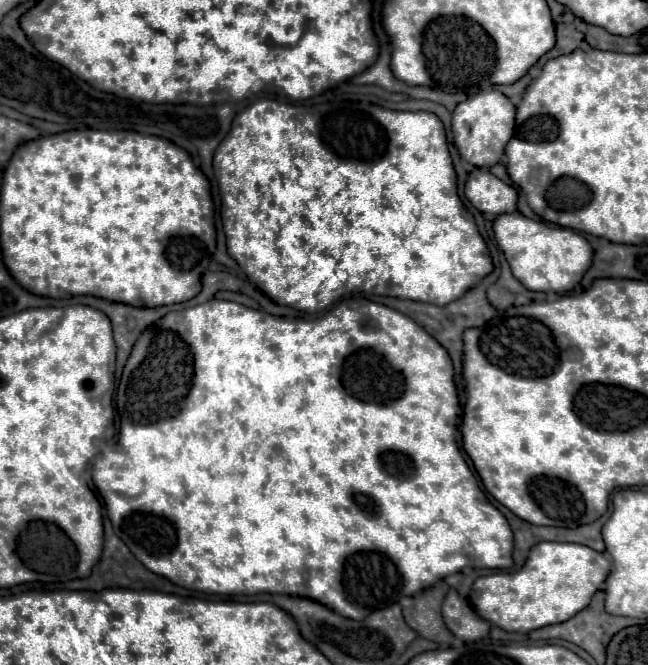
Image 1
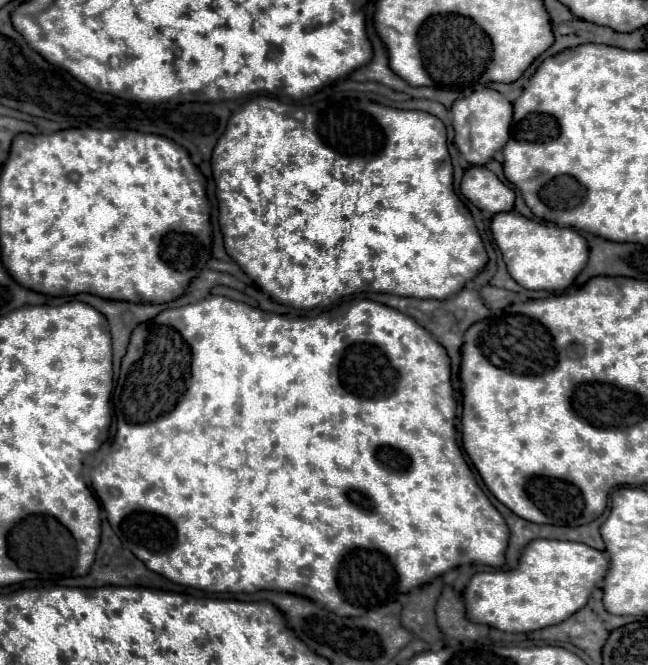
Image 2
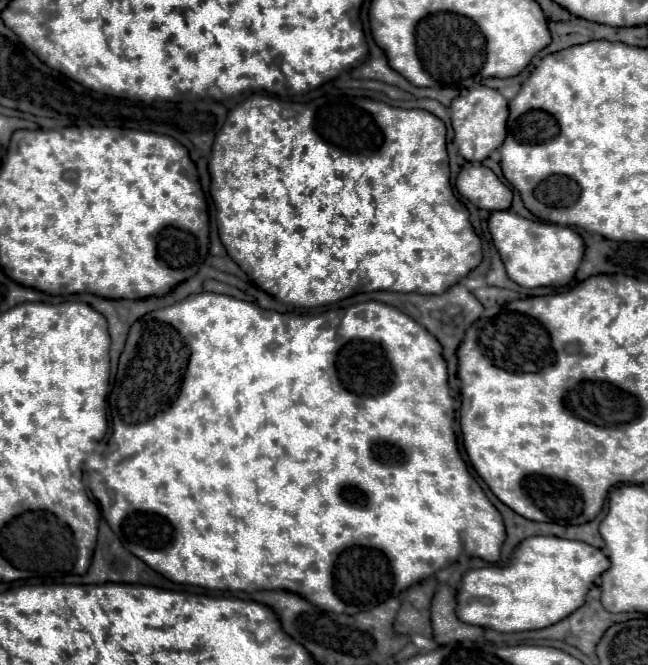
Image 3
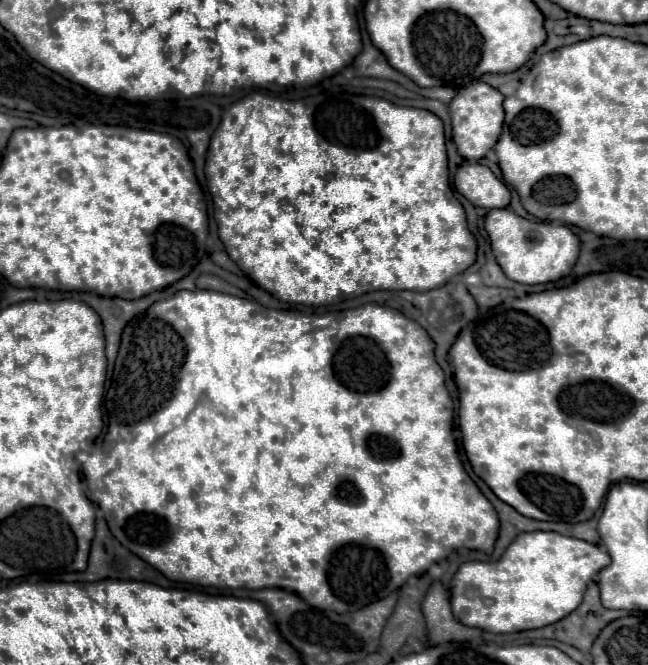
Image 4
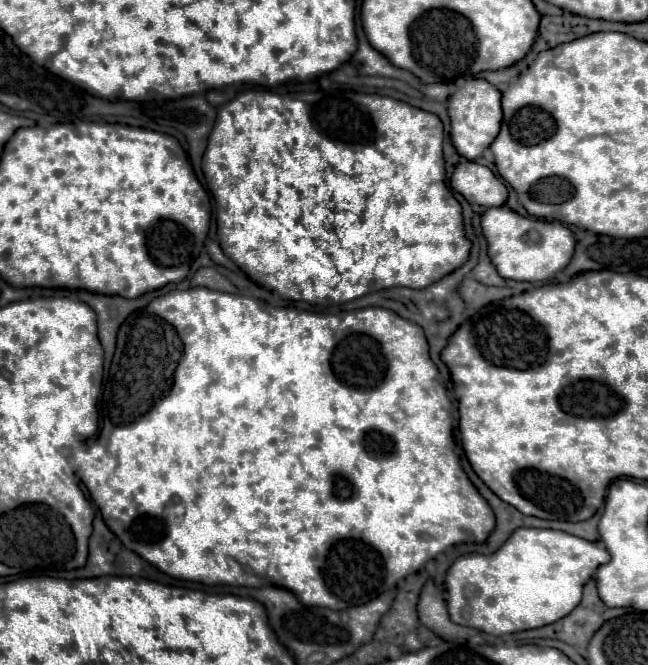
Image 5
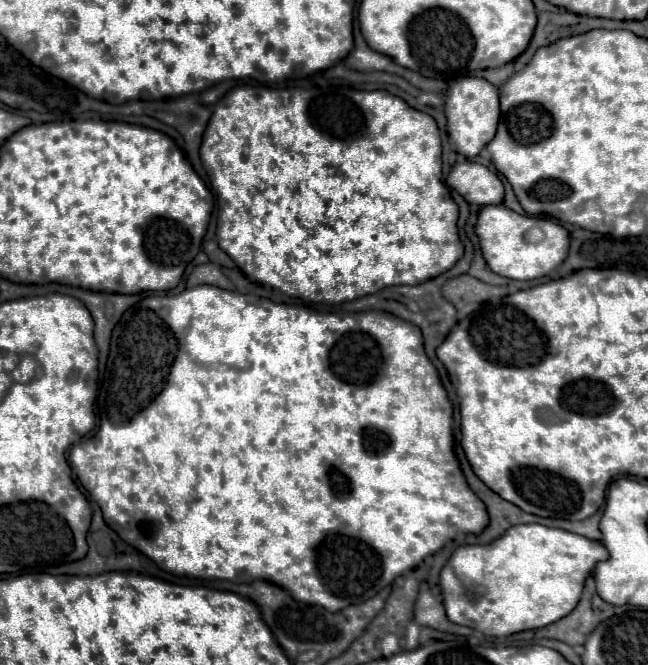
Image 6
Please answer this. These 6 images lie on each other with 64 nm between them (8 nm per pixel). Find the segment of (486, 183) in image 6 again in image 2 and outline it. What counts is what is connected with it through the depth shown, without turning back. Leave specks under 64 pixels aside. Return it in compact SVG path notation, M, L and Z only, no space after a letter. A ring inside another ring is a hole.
M470 166L464 172L460 192L480 210L492 214L510 212L514 208L514 192L484 166Z

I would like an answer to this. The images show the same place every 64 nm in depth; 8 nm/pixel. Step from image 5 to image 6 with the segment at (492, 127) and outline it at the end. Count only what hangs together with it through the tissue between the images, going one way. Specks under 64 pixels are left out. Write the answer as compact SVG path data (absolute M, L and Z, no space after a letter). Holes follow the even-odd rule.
M466 75L451 83L444 98L444 114L448 120L448 136L456 150L466 158L474 158L496 134L496 124L500 116L498 90L488 80Z

